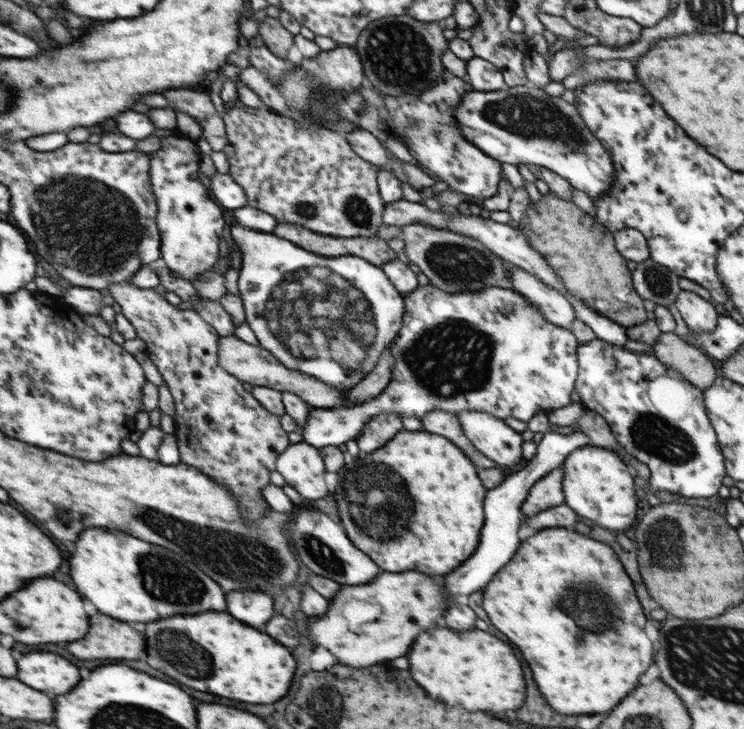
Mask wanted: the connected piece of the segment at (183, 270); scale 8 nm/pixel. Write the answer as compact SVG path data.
M161 137L161 147L151 152L149 180L157 207L155 226L159 231L160 258L171 276L195 280L217 260L217 240L223 232L223 216L213 204L203 184L193 176L197 172L197 148L190 138Z

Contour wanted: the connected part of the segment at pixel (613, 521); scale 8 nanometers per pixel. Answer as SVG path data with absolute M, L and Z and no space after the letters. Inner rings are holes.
M587 445L567 454L561 467L565 504L575 514L589 518L611 532L627 532L627 528L635 528L635 520L639 520L639 488L635 488L635 476L631 476L631 468L627 468L627 460L623 460L619 452Z

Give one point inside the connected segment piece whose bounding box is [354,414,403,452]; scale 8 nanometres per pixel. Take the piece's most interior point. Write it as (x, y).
(377, 432)

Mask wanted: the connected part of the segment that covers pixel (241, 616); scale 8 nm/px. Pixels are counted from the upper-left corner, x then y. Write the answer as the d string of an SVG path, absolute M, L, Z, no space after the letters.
M239 590L239 592L227 592L227 612L235 618L241 620L253 628L265 624L271 614L271 598L261 594L261 592L247 592L247 590Z

